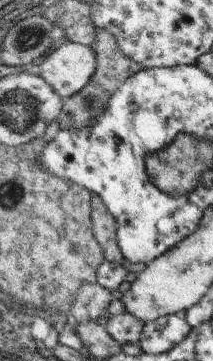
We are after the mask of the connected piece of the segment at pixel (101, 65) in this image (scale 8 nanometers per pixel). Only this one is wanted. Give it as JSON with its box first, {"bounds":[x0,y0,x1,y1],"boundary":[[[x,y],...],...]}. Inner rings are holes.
{"bounds":[57,30,143,131],"boundary":[[[97,30],[96,43],[92,48],[95,50],[96,58],[98,59],[95,73],[81,91],[74,93],[71,97],[64,100],[62,110],[60,111],[60,118],[57,120],[57,123],[60,124],[63,130],[85,131],[90,129],[92,120],[87,120],[85,117],[89,117],[95,112],[105,109],[110,97],[119,89],[119,86],[124,81],[127,81],[128,77],[143,70],[143,67],[135,60],[127,57],[122,52],[122,49],[116,42],[115,36],[107,30]]]}

